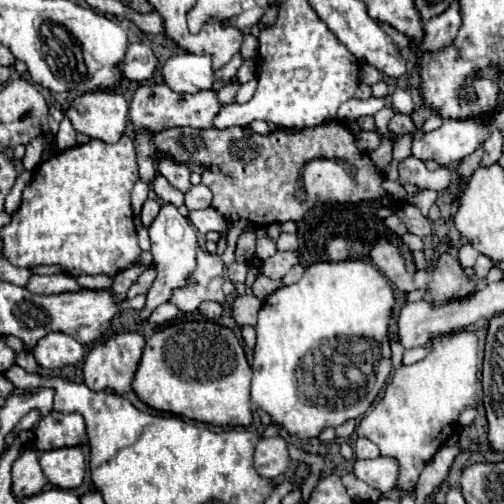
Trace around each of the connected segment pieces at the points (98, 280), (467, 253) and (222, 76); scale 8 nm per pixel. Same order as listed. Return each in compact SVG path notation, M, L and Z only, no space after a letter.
M94 274L94 276L76 276L76 282L82 288L108 288L114 278L108 274Z
M470 242L462 244L462 248L460 248L460 252L458 252L458 258L460 258L462 268L472 268L474 262L476 262L476 258L478 258L478 254L480 254L480 252L476 252L476 248L472 248Z
M240 53L236 54L231 61L222 69L216 71L218 81L228 82L236 74L237 70L243 63L243 58Z

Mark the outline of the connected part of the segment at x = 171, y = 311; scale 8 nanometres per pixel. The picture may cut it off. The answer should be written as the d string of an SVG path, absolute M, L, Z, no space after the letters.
M164 302L164 304L160 304L160 306L152 312L152 316L148 318L148 322L150 322L150 324L164 324L164 322L172 320L178 312L180 312L180 310L178 310L174 304Z

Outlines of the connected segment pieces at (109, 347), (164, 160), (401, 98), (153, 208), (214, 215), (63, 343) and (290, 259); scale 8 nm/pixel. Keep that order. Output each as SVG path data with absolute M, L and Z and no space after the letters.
M138 332L118 334L118 336L108 338L102 344L96 344L88 352L88 356L84 360L84 382L88 384L88 388L92 388L92 390L106 390L106 388L110 388L116 394L132 392L132 380L134 380L136 368L140 364L144 346L146 346L146 340Z
M158 156L158 172L168 178L172 186L176 186L180 192L190 190L190 168L186 164L180 164L172 160L170 156Z
M396 88L396 92L392 94L392 104L394 104L394 110L402 112L402 114L412 114L412 110L414 110L410 94L402 88Z
M148 198L148 200L144 202L144 206L142 206L142 214L140 214L142 224L144 224L144 226L150 226L158 212L160 212L160 204L158 204L154 198Z
M206 208L206 210L198 210L198 212L190 212L188 220L198 228L198 232L206 234L210 230L216 232L224 232L228 228L226 218L216 210L216 208Z
M52 332L36 344L32 354L40 368L54 370L54 368L64 368L68 364L80 362L84 358L84 346L68 334Z
M276 252L274 256L262 262L262 272L272 280L282 280L282 276L296 264L298 264L298 256L294 252Z

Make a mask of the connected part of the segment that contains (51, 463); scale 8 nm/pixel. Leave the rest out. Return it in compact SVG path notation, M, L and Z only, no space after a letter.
M78 446L74 448L58 448L58 450L50 450L50 452L42 452L40 454L40 466L44 468L44 476L46 480L56 486L56 488L64 488L64 490L74 490L82 484L84 480L84 454Z

